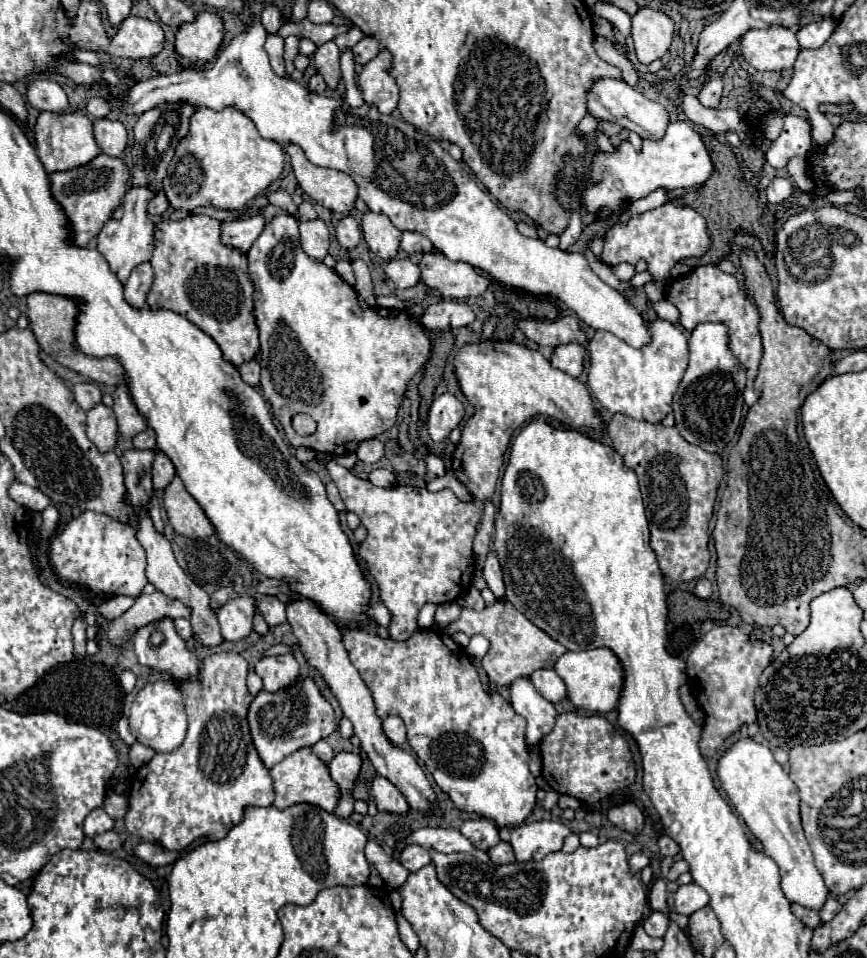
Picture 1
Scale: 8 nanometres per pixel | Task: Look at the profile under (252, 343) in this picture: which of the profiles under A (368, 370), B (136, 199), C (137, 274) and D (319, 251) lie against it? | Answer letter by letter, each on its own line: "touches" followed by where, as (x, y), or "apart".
A: touches (253, 305)
B: touches (154, 241)
C: touches (151, 283)
D: apart

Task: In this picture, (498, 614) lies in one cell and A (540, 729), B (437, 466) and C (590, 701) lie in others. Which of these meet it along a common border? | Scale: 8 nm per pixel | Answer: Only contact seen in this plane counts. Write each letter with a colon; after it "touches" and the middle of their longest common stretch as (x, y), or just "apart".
A: touches (518, 678)
B: apart
C: touches (558, 658)

